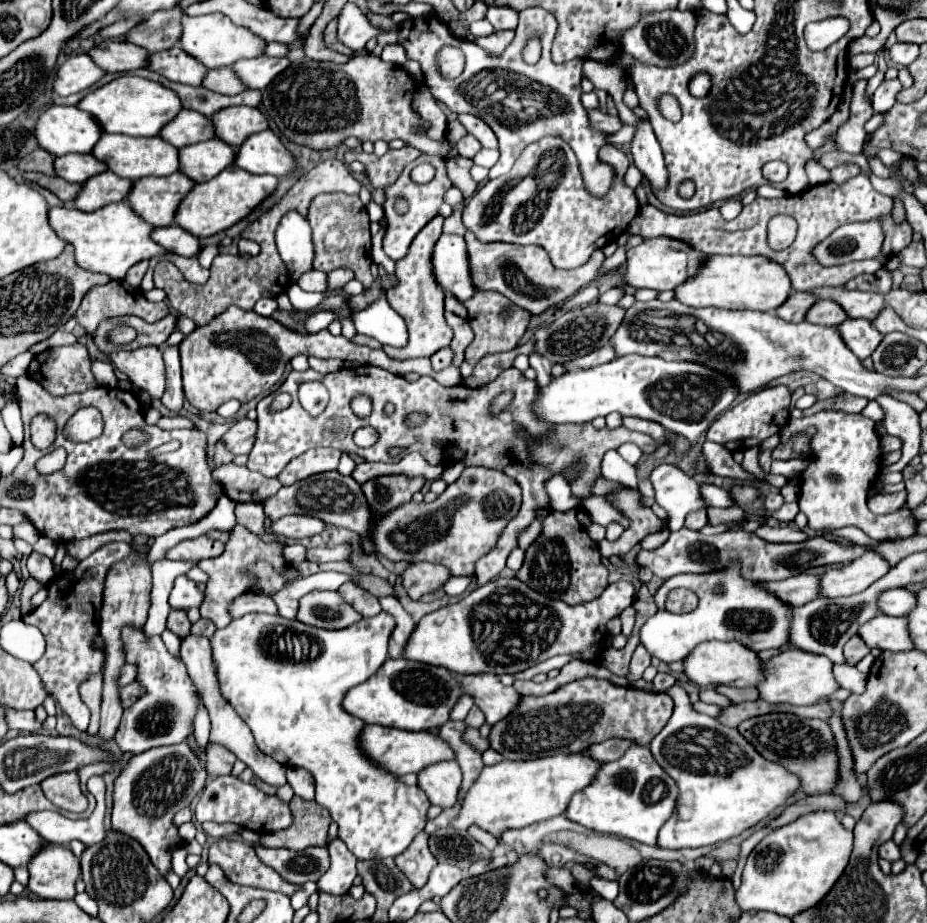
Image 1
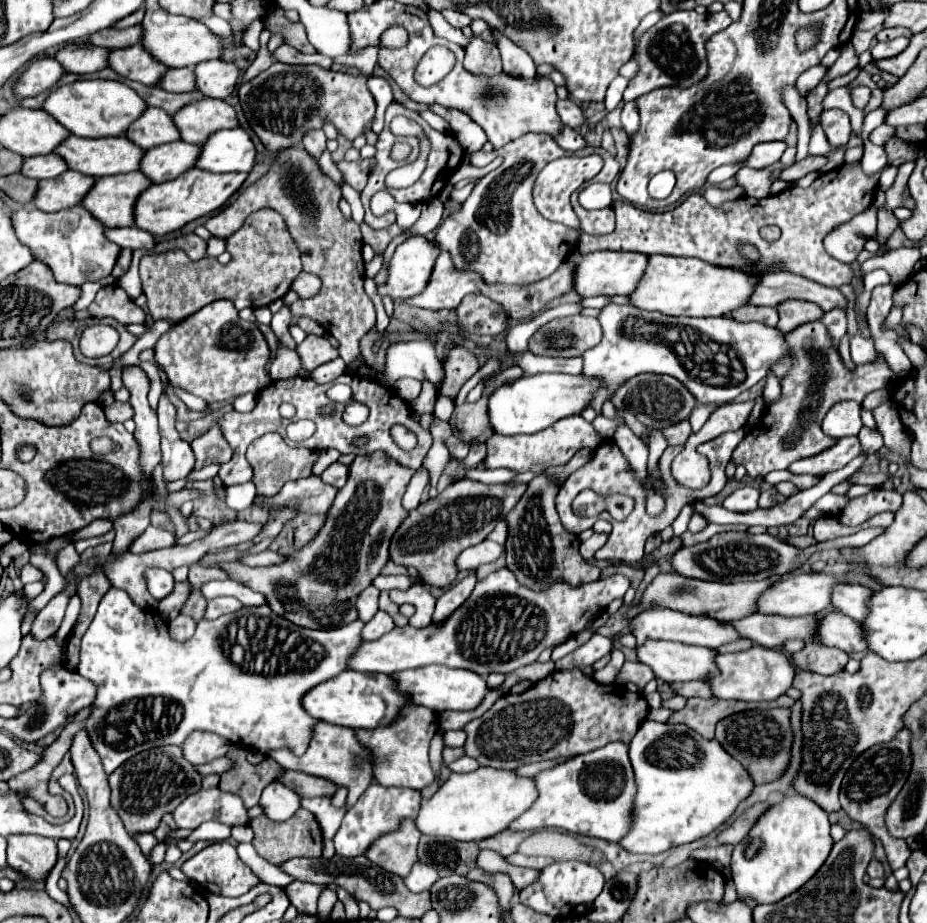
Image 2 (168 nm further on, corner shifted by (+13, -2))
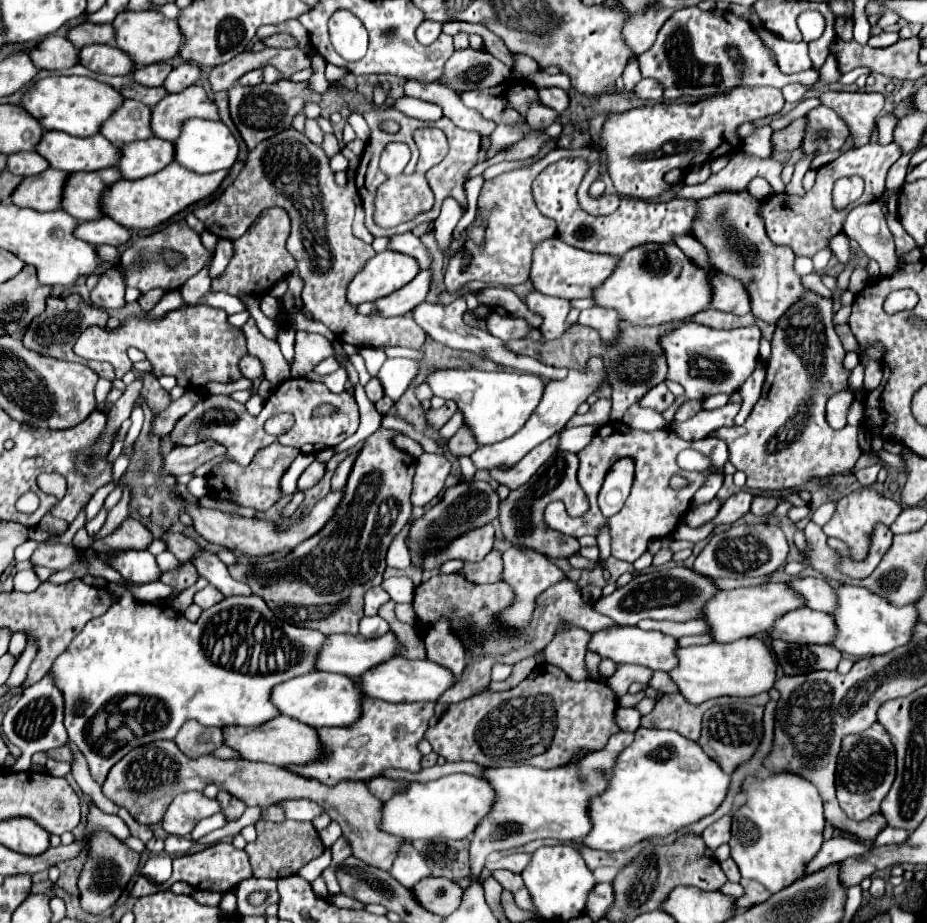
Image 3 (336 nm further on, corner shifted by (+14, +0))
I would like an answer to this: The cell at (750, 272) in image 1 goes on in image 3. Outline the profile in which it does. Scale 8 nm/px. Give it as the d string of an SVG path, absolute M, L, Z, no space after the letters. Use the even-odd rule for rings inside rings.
M644 243L618 259L612 275L592 293L592 299L596 307L618 311L620 321L644 327L680 321L704 311L710 305L712 291L706 271L676 245Z

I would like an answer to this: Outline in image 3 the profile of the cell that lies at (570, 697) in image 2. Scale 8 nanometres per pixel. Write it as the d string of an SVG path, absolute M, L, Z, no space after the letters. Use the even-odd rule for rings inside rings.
M542 663L516 687L502 693L480 693L472 699L464 699L450 705L434 727L426 731L434 753L446 761L474 761L480 767L512 767L512 765L532 765L540 769L552 769L566 765L580 749L598 751L602 749L610 735L618 731L614 723L616 697L612 689L602 681L572 681L554 665Z

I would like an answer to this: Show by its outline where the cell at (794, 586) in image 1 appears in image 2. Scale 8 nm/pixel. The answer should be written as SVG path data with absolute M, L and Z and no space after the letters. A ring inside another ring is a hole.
M661 573L645 589L639 607L631 609L627 613L627 617L633 619L643 609L657 603L657 605L671 607L671 609L685 611L685 613L693 613L693 615L707 613L707 615L711 615L715 619L721 619L721 621L737 621L737 619L743 619L743 617L749 617L753 613L757 613L757 597L761 597L761 593L765 593L765 589L769 585L773 585L773 581L769 581L769 579L755 581L755 583L711 583L711 581L681 577L677 573Z

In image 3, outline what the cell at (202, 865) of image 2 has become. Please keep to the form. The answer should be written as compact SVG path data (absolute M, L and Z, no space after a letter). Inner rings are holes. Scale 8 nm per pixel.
M222 841L222 843L216 843L216 845L206 847L204 851L186 853L182 857L176 857L174 859L174 873L172 873L172 877L166 883L162 883L162 887L152 887L144 877L138 877L138 881L134 883L134 887L130 891L130 897L144 897L144 895L150 895L154 891L168 889L176 881L184 881L184 883L192 885L194 889L206 889L206 891L226 893L226 891L234 889L236 885L240 885L248 877L252 877L252 869L250 869L250 863L248 863L248 855L242 849L236 849L232 843L224 843Z

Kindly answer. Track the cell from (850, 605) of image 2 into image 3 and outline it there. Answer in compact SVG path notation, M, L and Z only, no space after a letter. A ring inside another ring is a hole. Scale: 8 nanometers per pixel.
M802 577L802 579L792 579L786 581L786 585L796 591L804 601L806 607L832 613L836 609L836 593L834 587L822 579L822 577Z

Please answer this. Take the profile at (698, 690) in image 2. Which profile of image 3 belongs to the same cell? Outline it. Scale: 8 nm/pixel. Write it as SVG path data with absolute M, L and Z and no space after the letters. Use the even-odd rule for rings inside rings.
M654 671L650 681L648 681L648 687L652 687L654 691L658 691L660 695L664 693L676 693L678 687L672 683L672 679L664 673L664 671Z

